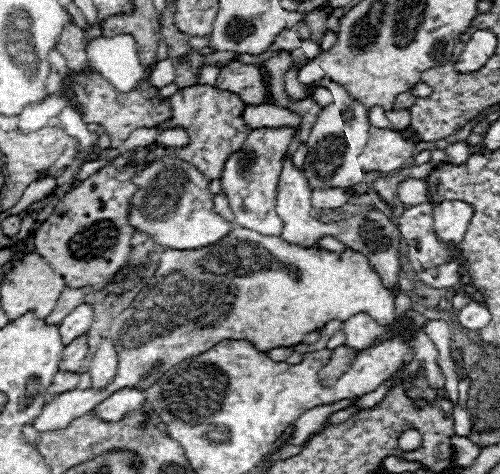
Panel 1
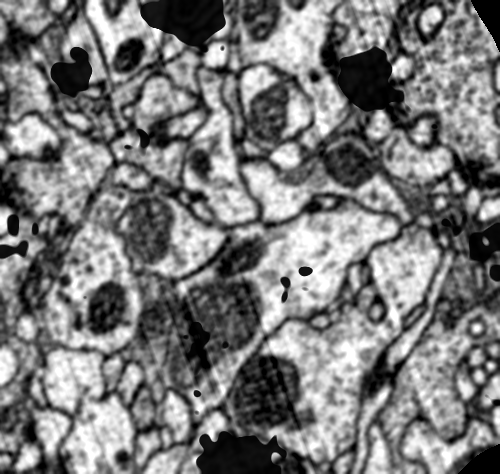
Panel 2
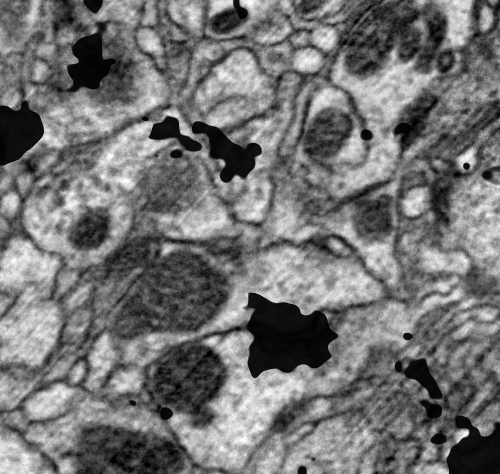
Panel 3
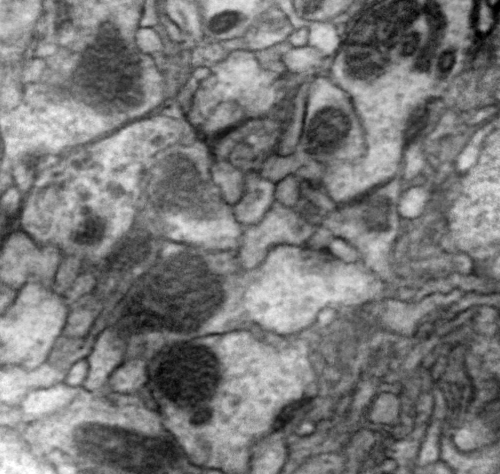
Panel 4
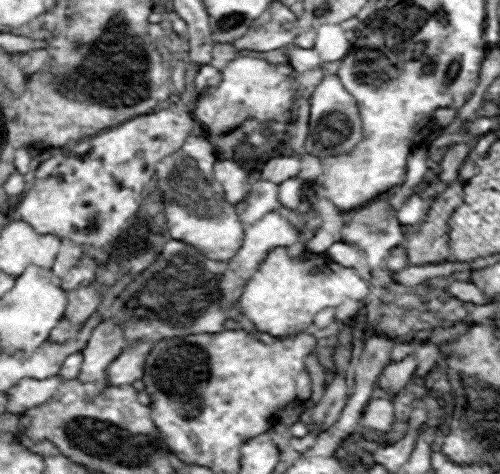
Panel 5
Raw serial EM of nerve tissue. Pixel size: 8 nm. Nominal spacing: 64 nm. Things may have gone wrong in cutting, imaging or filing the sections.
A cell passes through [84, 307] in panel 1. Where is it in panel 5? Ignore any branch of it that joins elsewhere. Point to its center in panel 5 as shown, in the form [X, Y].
[86, 269]

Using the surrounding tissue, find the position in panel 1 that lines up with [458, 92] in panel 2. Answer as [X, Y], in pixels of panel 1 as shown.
[497, 201]

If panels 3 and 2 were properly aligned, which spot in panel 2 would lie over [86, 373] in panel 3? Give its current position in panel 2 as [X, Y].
[173, 435]

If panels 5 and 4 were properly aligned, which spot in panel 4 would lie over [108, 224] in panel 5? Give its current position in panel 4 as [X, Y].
[108, 230]

